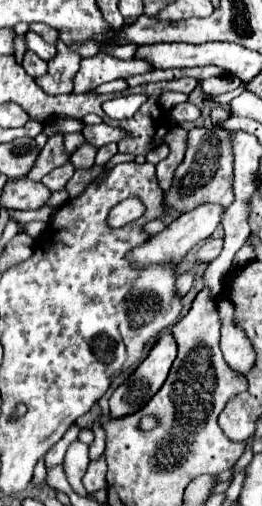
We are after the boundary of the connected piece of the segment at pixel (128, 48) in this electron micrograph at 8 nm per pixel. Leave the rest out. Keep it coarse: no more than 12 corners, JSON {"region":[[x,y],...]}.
{"region":[[134,44],[126,46],[114,46],[114,48],[102,48],[104,52],[132,60],[136,46]]}

